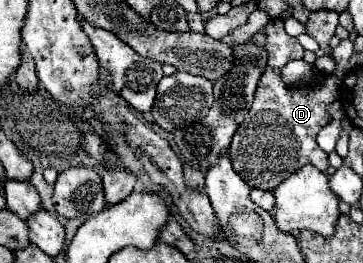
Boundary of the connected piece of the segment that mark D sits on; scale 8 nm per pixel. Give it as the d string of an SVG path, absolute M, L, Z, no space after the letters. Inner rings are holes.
M266 68L256 88L250 114L238 126L228 150L234 170L250 188L274 190L280 182L306 164L312 164L322 172L330 166L328 154L316 144L316 134L330 122L326 108L336 100L340 88L342 80L338 80L334 74L328 74L320 78L316 86L302 86L302 90L298 90L284 84L280 70Z

